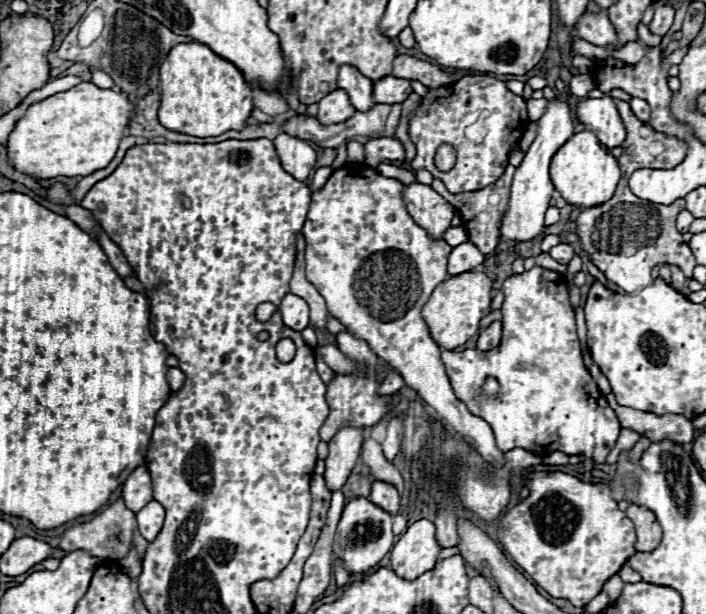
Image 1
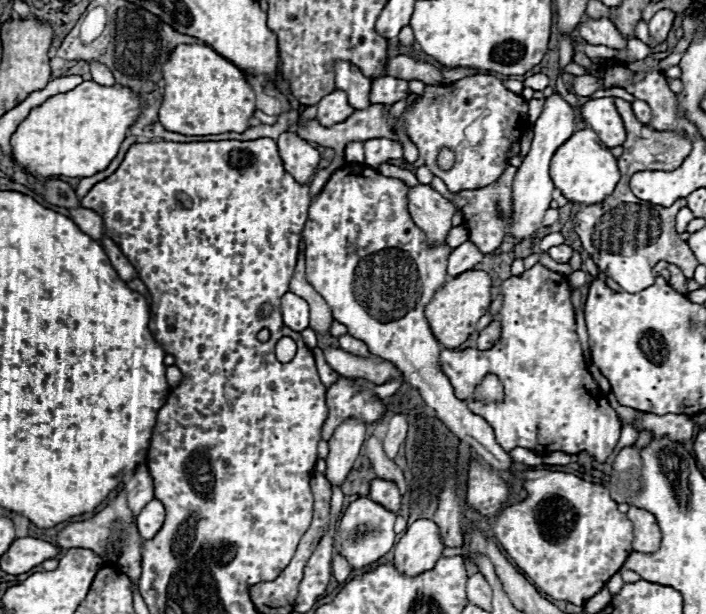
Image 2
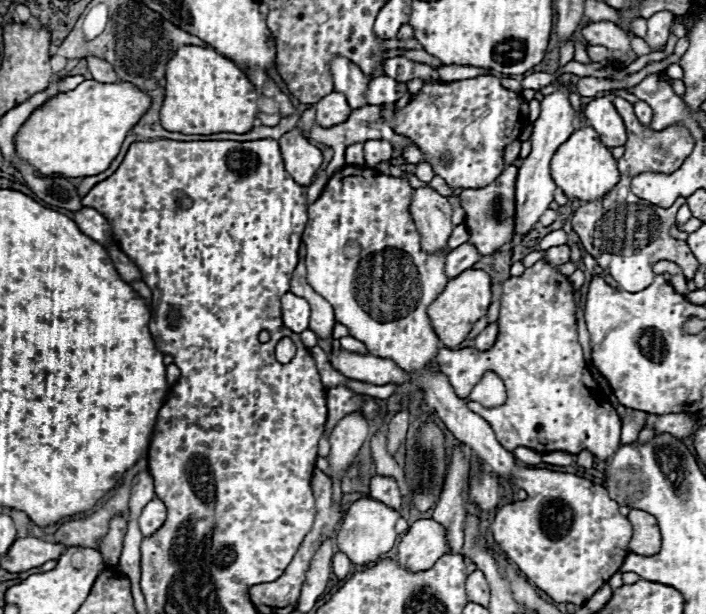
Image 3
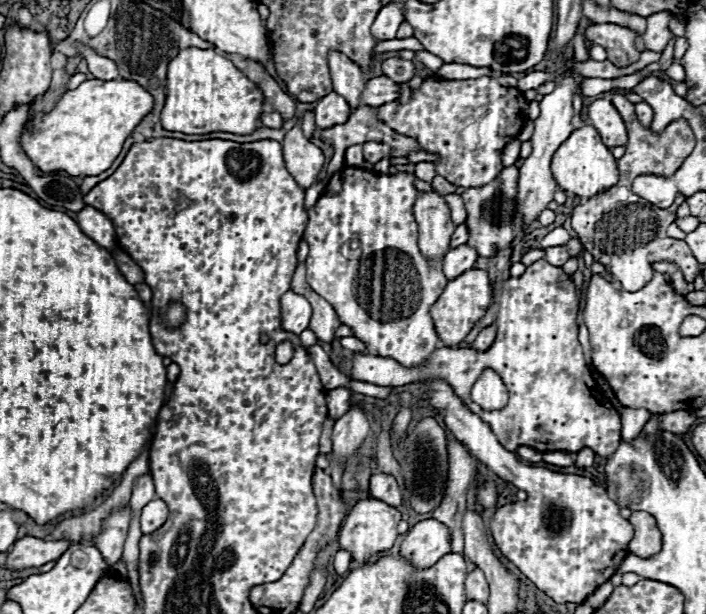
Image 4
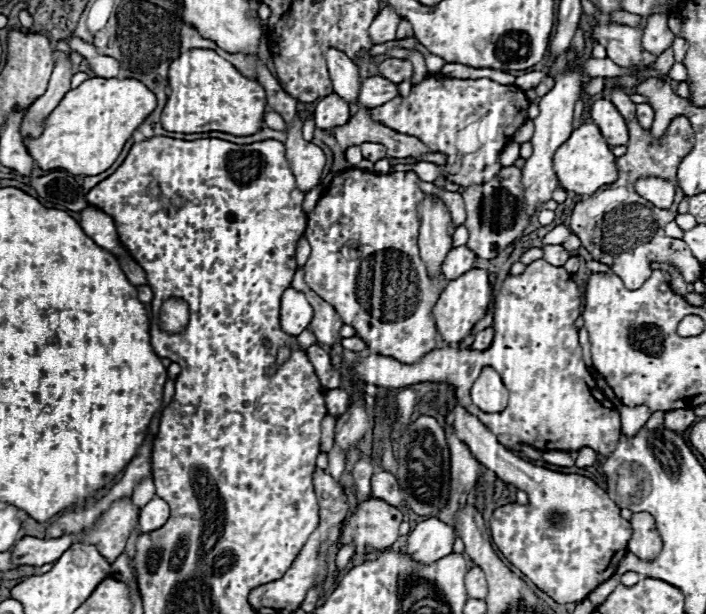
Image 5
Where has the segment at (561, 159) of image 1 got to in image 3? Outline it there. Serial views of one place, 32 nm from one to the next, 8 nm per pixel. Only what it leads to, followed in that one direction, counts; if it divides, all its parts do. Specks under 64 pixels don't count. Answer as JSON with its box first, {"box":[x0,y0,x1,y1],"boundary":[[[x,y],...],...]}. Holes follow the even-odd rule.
{"box":[550,128,620,200],"boundary":[[[580,128],[576,130],[554,154],[550,164],[550,174],[556,182],[556,186],[572,200],[600,200],[606,196],[620,180],[620,172],[616,168],[616,158],[612,152],[600,142],[600,136],[594,132],[594,128]]]}

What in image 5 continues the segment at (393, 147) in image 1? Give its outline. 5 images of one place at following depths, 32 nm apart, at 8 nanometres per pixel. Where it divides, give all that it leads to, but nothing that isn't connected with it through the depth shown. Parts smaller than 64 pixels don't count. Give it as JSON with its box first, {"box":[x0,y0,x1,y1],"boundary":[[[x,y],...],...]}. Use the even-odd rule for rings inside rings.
{"box":[360,142,388,162],"boundary":[[[366,142],[366,144],[360,144],[360,148],[362,148],[364,158],[366,158],[366,160],[370,160],[370,162],[378,162],[378,160],[382,160],[382,158],[386,158],[386,156],[388,156],[386,146],[376,144],[376,142]]]}

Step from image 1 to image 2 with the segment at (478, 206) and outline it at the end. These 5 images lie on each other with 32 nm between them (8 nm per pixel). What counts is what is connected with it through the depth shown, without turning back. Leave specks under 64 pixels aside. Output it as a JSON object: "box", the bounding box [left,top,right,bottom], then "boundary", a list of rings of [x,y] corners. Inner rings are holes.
{"box":[430,166,516,254],"boundary":[[[508,166],[504,170],[504,174],[494,184],[490,184],[486,188],[478,188],[478,190],[464,190],[464,192],[458,192],[458,194],[452,194],[440,178],[434,178],[432,184],[430,184],[436,192],[440,192],[450,202],[454,202],[454,206],[458,210],[462,210],[464,226],[470,232],[470,242],[476,244],[482,254],[492,254],[506,238],[506,224],[508,224],[508,216],[510,216],[510,210],[512,210],[512,180],[514,180],[514,174],[516,174],[516,168]]]}

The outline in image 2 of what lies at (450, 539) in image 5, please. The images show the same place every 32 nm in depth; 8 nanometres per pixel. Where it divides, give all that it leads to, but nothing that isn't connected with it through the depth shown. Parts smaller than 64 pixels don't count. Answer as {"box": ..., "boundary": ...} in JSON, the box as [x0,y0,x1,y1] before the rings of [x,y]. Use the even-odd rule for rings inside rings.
{"box":[394,520,444,576],"boundary":[[[416,520],[394,546],[394,566],[406,576],[418,576],[434,568],[444,544],[432,520]]]}

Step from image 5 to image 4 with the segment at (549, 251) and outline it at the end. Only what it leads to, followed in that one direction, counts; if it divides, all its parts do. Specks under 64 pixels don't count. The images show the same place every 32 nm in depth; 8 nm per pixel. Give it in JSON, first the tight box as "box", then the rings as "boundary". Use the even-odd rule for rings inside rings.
{"box":[544,246,570,266],"boundary":[[[552,246],[552,248],[546,248],[544,252],[546,252],[544,260],[550,262],[552,266],[562,266],[564,262],[570,260],[570,254],[568,254],[566,246]]]}

